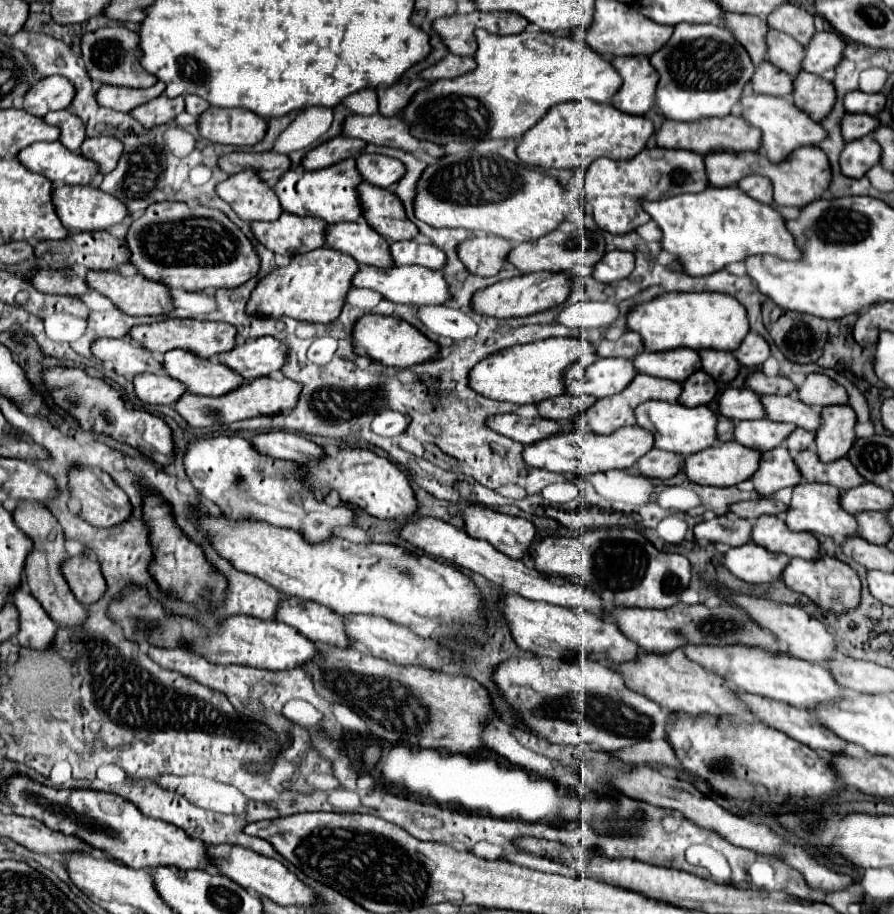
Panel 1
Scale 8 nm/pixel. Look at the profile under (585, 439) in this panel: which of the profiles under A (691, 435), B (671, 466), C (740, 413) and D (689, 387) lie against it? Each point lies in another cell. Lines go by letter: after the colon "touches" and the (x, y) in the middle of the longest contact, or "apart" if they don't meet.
A: touches (648, 432)
B: touches (641, 456)
C: apart
D: apart

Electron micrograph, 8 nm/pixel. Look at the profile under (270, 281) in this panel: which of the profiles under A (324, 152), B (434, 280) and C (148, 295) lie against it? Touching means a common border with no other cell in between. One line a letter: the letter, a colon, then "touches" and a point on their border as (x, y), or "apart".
A: apart
B: touches (354, 274)
C: apart

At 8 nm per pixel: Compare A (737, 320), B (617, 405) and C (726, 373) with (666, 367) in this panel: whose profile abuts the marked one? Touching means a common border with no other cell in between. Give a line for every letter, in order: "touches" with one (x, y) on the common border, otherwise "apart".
A: touches (670, 349)
B: touches (659, 377)
C: touches (699, 359)

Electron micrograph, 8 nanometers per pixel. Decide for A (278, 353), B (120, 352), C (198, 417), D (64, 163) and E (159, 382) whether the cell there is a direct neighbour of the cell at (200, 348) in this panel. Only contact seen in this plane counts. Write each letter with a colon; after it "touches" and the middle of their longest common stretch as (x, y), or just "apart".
A: touches (228, 350)
B: touches (146, 348)
C: apart
D: apart
E: apart

